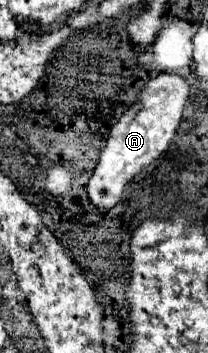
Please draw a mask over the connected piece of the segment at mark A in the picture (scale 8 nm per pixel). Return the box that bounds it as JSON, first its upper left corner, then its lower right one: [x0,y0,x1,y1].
[87,74,191,216]

